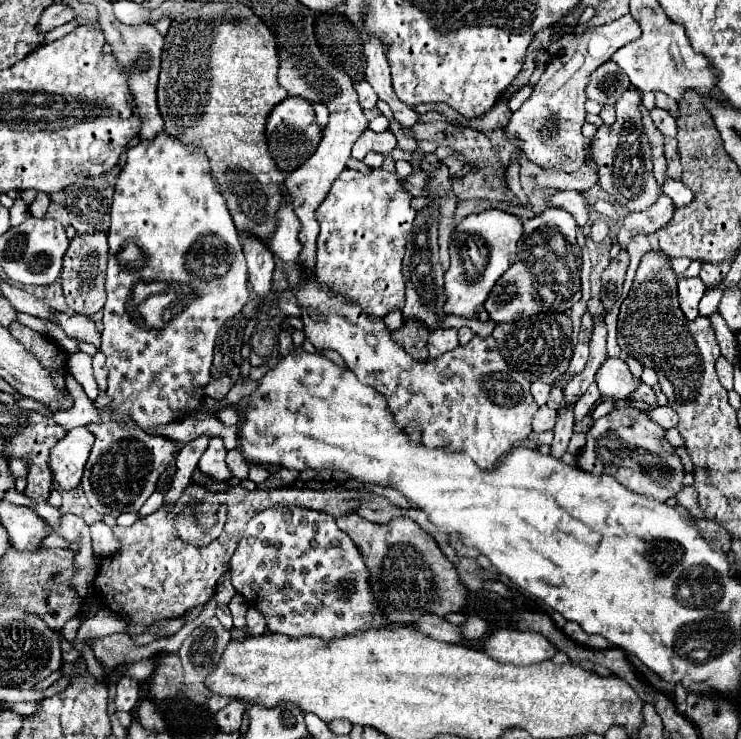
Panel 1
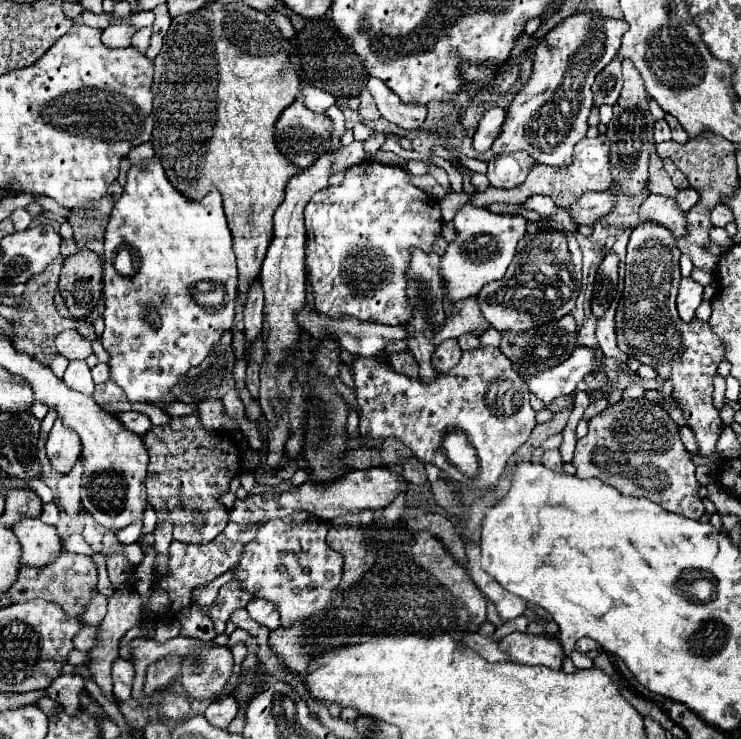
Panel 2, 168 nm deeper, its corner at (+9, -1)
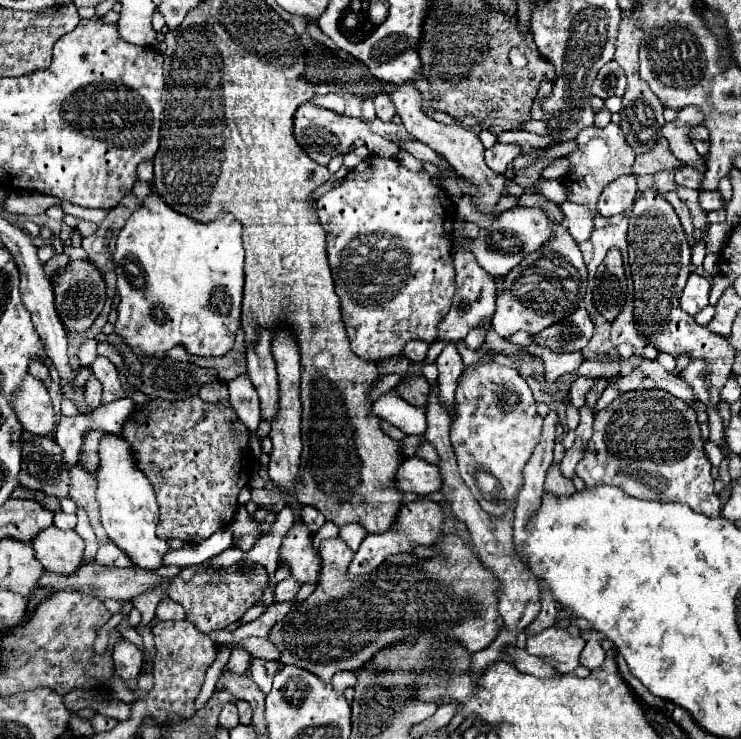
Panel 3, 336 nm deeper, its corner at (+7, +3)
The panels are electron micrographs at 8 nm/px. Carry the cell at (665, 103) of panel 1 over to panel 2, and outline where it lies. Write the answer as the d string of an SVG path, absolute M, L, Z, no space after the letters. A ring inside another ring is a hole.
M664 115L664 119L668 121L668 125L670 125L670 129L672 129L672 139L674 141L684 141L686 143L686 139L688 139L688 133L684 133L684 127L676 121L676 117L672 117L672 115Z

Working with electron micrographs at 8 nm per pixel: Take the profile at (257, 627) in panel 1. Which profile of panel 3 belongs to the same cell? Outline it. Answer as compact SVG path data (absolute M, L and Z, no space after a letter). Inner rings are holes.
M288 577L288 579L278 583L278 587L276 587L276 599L278 599L278 603L292 601L298 595L298 591L300 591L300 583L294 581L292 577Z

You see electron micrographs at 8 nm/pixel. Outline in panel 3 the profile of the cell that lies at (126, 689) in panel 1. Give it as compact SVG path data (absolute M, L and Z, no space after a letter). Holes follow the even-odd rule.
M122 639L116 643L116 647L112 649L112 657L114 657L114 667L116 667L116 673L122 677L122 679L136 679L142 671L142 653L140 649Z

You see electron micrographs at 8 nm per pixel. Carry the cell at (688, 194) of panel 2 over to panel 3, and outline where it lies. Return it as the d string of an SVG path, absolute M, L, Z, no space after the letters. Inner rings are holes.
M710 191L710 193L700 193L700 207L706 209L706 211L716 211L720 207L724 207L724 201L722 201L722 195L720 191Z

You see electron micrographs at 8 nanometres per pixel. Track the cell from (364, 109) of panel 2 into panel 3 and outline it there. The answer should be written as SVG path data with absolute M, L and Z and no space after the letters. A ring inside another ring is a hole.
M380 93L378 97L374 97L374 105L376 105L376 115L378 115L382 121L392 121L392 117L396 115L394 103L390 101L390 97L388 97L386 93Z

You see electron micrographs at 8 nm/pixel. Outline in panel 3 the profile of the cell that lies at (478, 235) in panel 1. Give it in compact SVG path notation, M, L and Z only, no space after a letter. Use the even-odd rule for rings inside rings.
M514 207L504 211L488 229L480 229L478 239L472 241L472 249L476 253L476 261L482 267L488 267L486 271L492 277L498 277L498 275L508 275L528 253L538 251L552 235L554 235L554 223L546 217L542 209Z

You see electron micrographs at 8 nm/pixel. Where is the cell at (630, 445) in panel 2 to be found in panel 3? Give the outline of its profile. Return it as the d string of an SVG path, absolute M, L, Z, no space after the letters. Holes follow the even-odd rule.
M636 389L616 397L606 409L596 413L594 435L586 449L586 457L578 463L576 475L584 481L588 489L598 485L616 485L628 495L658 503L684 503L690 509L718 517L722 503L714 491L712 465L704 453L704 441L700 437L700 425L696 411L662 389Z

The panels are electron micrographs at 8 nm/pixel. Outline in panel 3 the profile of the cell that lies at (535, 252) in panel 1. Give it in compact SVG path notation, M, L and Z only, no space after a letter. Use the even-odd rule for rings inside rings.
M558 225L558 233L546 245L542 245L538 253L530 253L530 257L526 257L504 277L504 291L496 301L492 329L500 337L508 339L516 331L536 335L542 329L566 319L572 313L572 307L576 311L584 301L586 277L588 271L574 237L566 227Z

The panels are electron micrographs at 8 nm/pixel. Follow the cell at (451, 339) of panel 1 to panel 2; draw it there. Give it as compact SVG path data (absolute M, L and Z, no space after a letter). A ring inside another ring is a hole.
M446 339L440 345L436 345L434 355L432 355L432 367L434 369L452 369L452 365L456 365L456 361L460 359L460 345L456 339Z

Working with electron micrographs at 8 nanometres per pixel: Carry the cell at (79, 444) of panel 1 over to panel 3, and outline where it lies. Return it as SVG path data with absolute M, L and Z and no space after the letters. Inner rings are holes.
M82 415L60 417L54 439L64 449L64 461L68 465L76 465L80 445L82 445L82 433L86 429L88 429L88 417L82 417Z

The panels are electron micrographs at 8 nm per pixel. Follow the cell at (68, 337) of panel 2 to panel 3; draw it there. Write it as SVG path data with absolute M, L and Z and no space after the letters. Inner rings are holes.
M86 341L80 351L78 351L78 357L80 357L80 365L92 365L94 359L96 359L96 345L98 341Z

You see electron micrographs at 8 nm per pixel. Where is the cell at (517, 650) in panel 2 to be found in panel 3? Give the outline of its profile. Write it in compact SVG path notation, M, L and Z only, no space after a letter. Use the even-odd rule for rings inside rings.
M550 627L538 635L528 637L526 651L546 663L552 663L562 675L570 675L580 665L580 653L584 645L586 641L582 635L570 635L568 629Z

